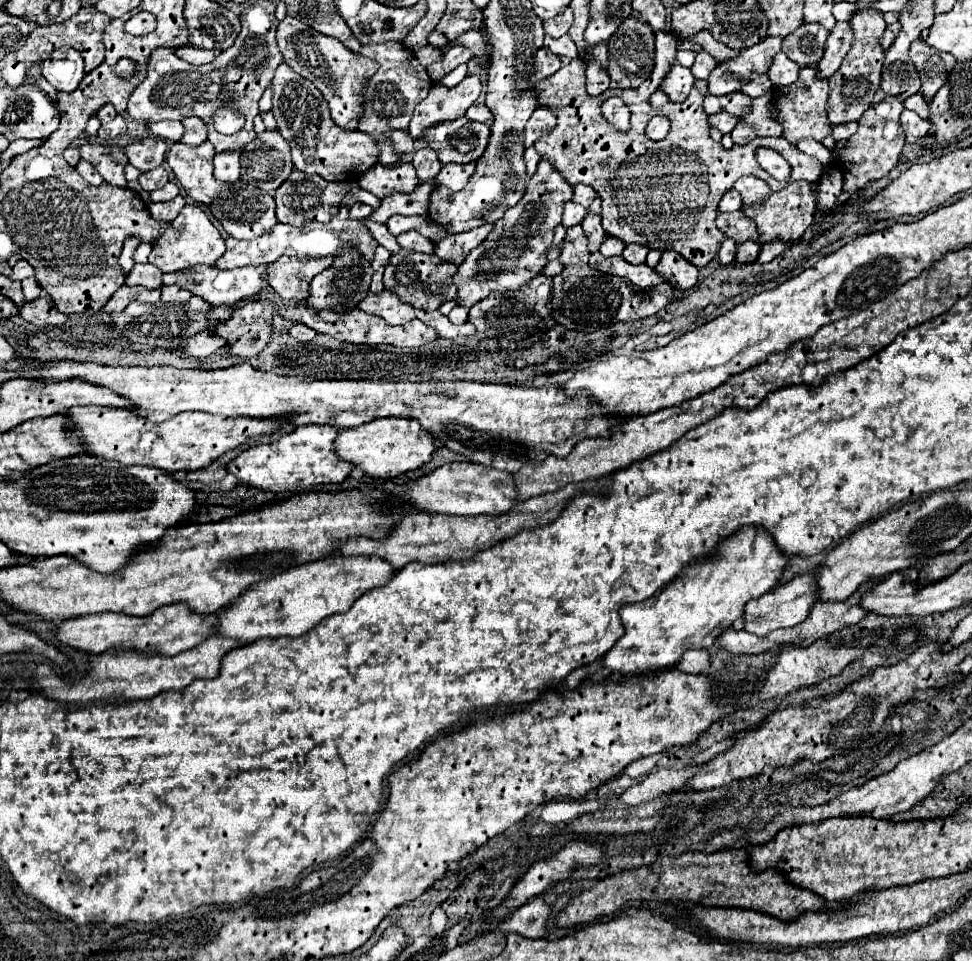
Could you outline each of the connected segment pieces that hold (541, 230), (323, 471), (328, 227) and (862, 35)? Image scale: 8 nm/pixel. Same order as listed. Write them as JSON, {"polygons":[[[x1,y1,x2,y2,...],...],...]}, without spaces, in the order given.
{"polygons":[[[541,161,535,175,527,183,523,199,505,211,493,225,487,239,467,253,463,263,457,265,453,285,457,287,457,305,471,309,491,293,517,291,529,283,547,265,547,251,553,245,553,231,561,223,563,205,573,197,573,187,553,171,551,163]],[[303,425,295,431,283,435,275,443,257,445,245,449,233,461,227,463,227,473,235,475,241,483,253,485,271,493,281,491,301,491,321,483,341,483,351,473,353,465,337,459,333,455,333,439,337,429,329,425]],[[345,205,339,207,339,213,329,223,311,223,307,227,291,227,277,223,273,229,269,229,265,235,253,239,253,241,239,241,229,237,227,239,227,251,215,261,213,267,219,269,235,269,243,265,261,265,261,263,273,263,281,255,295,255,295,257,325,257,325,255,339,255,345,247,357,247,369,261,373,261,373,253,379,247,373,235,369,235,369,229,363,227,359,220,349,218,349,208]],[[869,9,869,11,861,11,855,13,853,19,849,21,855,33,855,43,851,47,851,51,847,53,847,57,843,59,841,67,837,69,837,73,829,79,829,105,827,105,827,119,831,125,841,125,841,123,849,123,849,121,857,121,863,111,867,107,871,107,873,103,873,95,879,89,879,81,881,81,881,65,883,65,883,49,877,45,879,37,885,31,885,21,883,21,883,13,877,9]]]}

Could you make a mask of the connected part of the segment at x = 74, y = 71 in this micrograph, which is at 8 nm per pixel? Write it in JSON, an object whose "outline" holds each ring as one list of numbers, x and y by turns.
{"outline":[[61,47,41,63,41,73,57,91,75,91,85,75,83,57,71,47]]}

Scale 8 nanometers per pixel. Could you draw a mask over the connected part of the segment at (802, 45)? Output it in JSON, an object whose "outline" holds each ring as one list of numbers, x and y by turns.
{"outline":[[805,23,783,39,783,53,787,53,787,57,799,67,815,65,825,51,827,35,829,31,819,23]]}

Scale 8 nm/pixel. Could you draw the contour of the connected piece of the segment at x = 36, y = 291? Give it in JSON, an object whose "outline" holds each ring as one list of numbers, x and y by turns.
{"outline":[[29,277,23,281,23,295,25,295,25,301,31,301,31,299,37,299,43,295,43,289,35,281,35,277]]}

